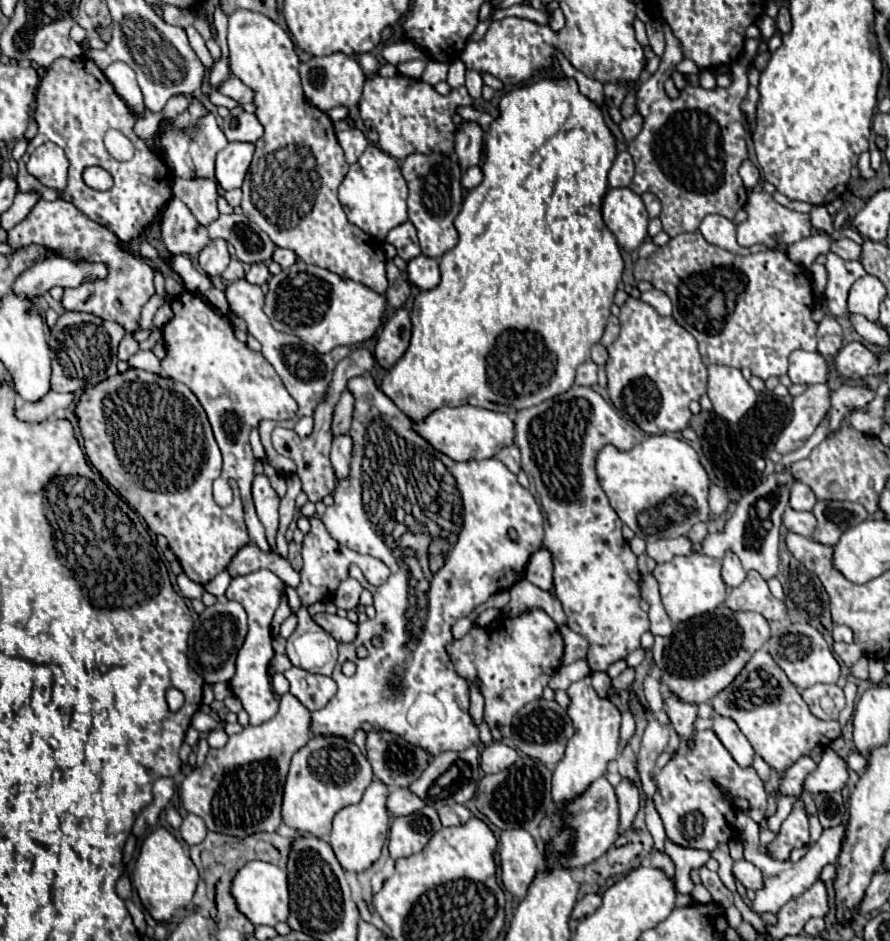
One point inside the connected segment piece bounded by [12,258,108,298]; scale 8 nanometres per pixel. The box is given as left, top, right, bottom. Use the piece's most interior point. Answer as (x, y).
(57, 271)

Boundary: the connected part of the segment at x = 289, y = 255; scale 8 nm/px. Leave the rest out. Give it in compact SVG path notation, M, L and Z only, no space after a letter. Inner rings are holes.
M276 248L274 250L274 256L272 256L272 260L276 260L282 268L288 268L290 264L294 264L294 260L296 260L296 254L292 252L292 250L284 250L284 248Z

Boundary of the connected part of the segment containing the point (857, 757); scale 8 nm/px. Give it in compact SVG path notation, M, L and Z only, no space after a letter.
M852 751L846 759L847 766L850 770L855 771L858 775L862 774L867 766L867 760L856 751Z

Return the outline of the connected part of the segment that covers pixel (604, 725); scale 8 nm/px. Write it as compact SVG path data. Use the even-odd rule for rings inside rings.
M586 676L566 690L570 698L568 716L574 724L574 736L568 740L564 758L558 762L552 776L552 798L556 806L562 806L564 800L570 800L584 792L592 780L600 778L606 772L610 760L618 756L618 730L620 730L620 710L606 698L600 698L592 686L592 678Z

